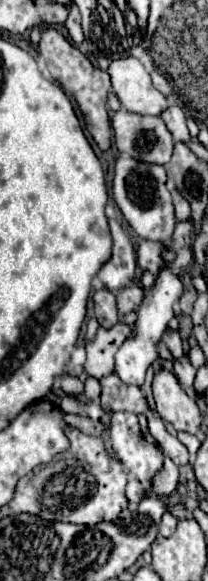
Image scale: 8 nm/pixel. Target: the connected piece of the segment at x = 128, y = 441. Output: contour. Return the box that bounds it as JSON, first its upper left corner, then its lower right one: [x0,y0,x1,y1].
[108,413,164,485]

